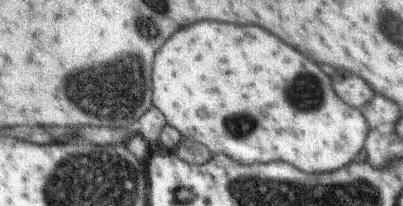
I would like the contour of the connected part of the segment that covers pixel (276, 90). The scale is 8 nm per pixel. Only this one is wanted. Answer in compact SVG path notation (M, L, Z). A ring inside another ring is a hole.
M203 20L183 28L163 46L155 60L154 89L153 106L163 112L183 138L202 143L213 156L223 152L243 164L285 160L305 172L331 172L363 156L371 130L363 110L347 104L333 90L331 76L315 60L255 24L239 26Z

